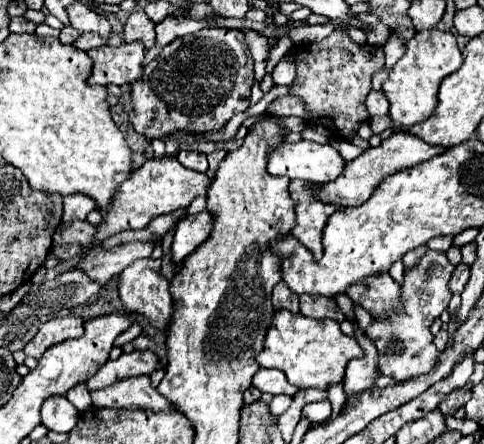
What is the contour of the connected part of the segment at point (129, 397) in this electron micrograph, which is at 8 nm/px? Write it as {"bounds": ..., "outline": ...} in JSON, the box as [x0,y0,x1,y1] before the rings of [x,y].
{"bounds":[91,376,171,412],"outline":[[[135,376],[113,382],[107,388],[93,390],[91,398],[93,406],[97,408],[149,408],[155,412],[171,408],[167,398],[151,388],[149,376]]]}

